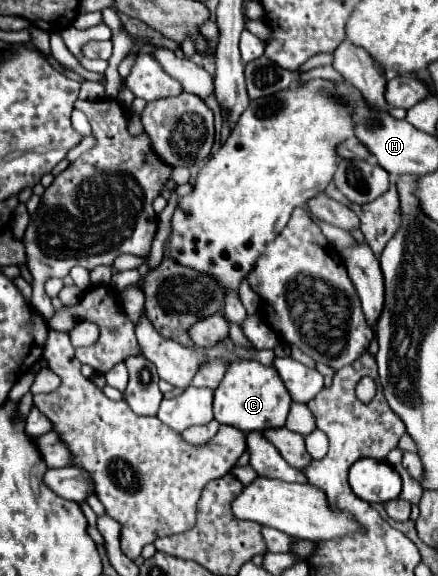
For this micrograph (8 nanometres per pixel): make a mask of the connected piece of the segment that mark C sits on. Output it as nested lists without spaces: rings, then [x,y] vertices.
[[[235,361],[225,373],[221,385],[213,391],[213,415],[221,425],[231,425],[243,433],[267,431],[283,427],[289,415],[291,397],[281,377],[273,367],[265,367],[259,361]]]

